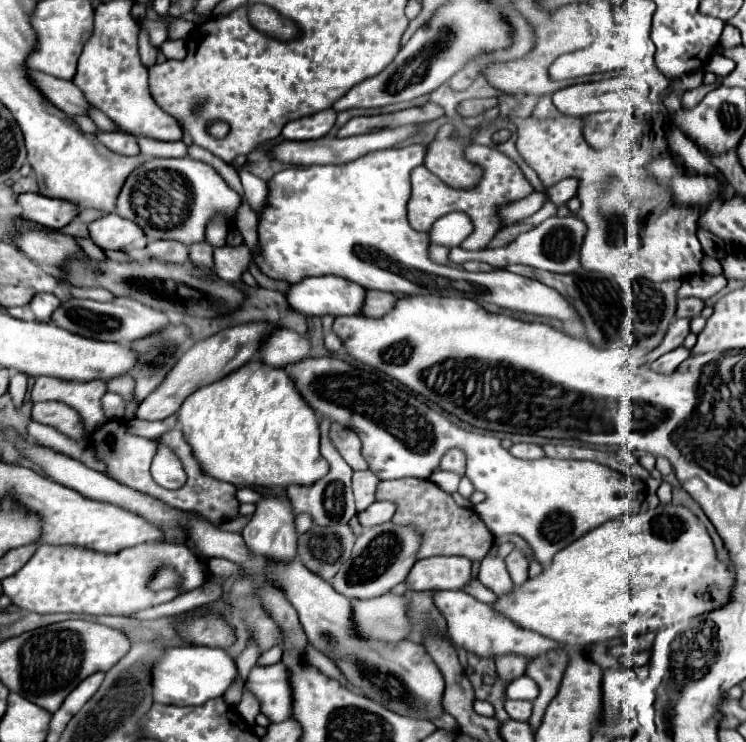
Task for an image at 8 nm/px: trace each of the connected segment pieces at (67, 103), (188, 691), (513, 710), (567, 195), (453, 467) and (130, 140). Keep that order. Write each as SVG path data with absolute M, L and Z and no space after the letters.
M32 72L30 78L42 90L42 94L62 112L66 112L68 116L86 116L90 102L84 98L82 90L74 82L52 78L50 74L42 72Z
M206 646L168 648L152 674L154 702L174 706L200 706L212 698L224 696L224 692L234 684L236 678L236 662L224 650Z
M506 700L506 712L510 714L512 720L528 722L528 718L532 714L532 702L528 702L528 700Z
M566 178L562 182L558 182L556 186L552 186L546 194L548 198L556 204L556 206L562 206L566 204L570 198L576 196L576 188L578 188L578 182L574 178Z
M448 450L440 462L440 470L450 470L456 474L464 474L464 466L466 466L466 456L462 454L462 450Z
M98 132L98 140L114 150L116 154L122 154L122 156L136 156L140 154L140 148L136 144L136 138L134 136L128 136L128 134L110 134L110 132Z

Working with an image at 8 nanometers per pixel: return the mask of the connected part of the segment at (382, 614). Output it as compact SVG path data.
M382 594L370 600L352 600L352 622L362 638L400 642L410 634L408 598Z

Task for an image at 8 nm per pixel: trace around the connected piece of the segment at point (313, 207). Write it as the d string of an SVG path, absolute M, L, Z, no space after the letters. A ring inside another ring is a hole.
M412 144L412 146L404 146L404 148L390 148L390 150L380 150L380 152L372 152L372 154L366 154L350 164L344 164L344 166L334 166L334 164L328 164L328 166L310 166L310 168L304 168L304 166L296 166L296 168L288 168L288 170L282 170L278 174L274 174L270 180L268 180L268 200L260 212L260 218L258 218L258 248L260 252L254 254L252 252L252 260L256 262L256 266L270 278L274 280L284 280L284 282L300 282L304 276L324 276L324 274L330 274L326 270L344 270L342 274L338 272L338 276L342 278L348 278L368 290L384 290L384 292L402 292L402 294L408 294L408 296L416 296L416 294L432 294L432 296L462 296L462 298L472 298L472 300L482 300L482 302L492 302L496 306L502 306L502 308L508 308L508 310L518 310L518 312L530 312L530 314L538 314L538 316L550 316L550 318L558 318L558 320L580 320L576 310L556 292L556 290L550 290L548 286L544 286L542 282L534 282L530 278L524 278L524 276L518 276L518 274L512 274L508 270L492 270L488 274L474 274L474 272L466 272L464 268L454 268L454 266L446 266L446 264L436 264L430 260L428 256L428 246L430 246L430 238L428 234L422 234L422 232L414 232L414 228L408 224L407 219L407 203L410 198L410 172L420 166L424 162L424 156L426 156L426 146L420 146L420 144Z

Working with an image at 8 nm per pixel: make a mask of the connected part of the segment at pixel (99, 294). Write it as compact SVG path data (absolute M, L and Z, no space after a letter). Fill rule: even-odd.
M70 288L70 294L74 298L90 298L98 302L108 302L110 298L114 298L108 290L102 290L102 288Z

